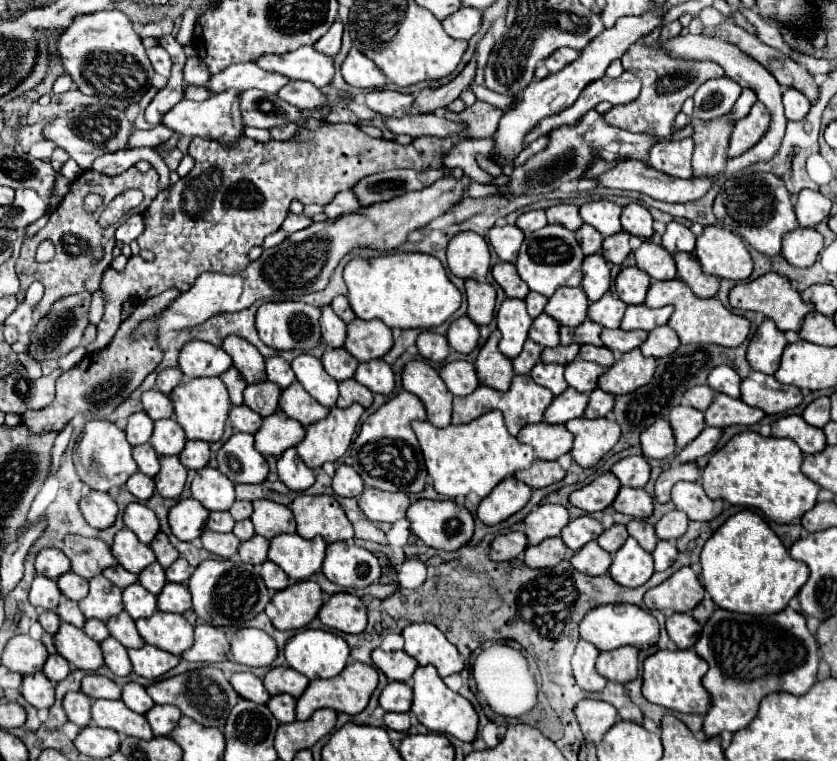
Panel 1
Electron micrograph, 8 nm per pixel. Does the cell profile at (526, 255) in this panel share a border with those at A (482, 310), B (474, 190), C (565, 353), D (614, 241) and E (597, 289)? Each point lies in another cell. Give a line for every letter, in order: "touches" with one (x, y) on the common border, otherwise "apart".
A: apart
B: apart
C: apart
D: apart
E: touches (581, 271)

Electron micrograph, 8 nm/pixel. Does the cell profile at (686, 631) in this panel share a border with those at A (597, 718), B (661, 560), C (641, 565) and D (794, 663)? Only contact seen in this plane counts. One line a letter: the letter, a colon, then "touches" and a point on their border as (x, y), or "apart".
A: apart
B: apart
C: apart
D: touches (698, 636)

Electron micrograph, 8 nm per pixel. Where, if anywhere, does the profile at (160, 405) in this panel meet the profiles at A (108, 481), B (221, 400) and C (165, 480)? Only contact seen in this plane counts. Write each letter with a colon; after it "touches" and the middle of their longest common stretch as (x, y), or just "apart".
A: apart
B: touches (172, 404)
C: apart

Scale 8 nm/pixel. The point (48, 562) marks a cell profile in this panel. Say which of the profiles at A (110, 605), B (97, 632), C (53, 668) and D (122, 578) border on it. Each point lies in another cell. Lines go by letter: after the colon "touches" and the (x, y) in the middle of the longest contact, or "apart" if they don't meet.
A: apart
B: apart
C: apart
D: apart

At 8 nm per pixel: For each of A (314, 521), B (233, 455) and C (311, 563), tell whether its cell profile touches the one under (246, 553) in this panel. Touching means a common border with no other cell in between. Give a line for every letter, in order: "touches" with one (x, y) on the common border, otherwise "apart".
A: apart
B: apart
C: touches (267, 550)

